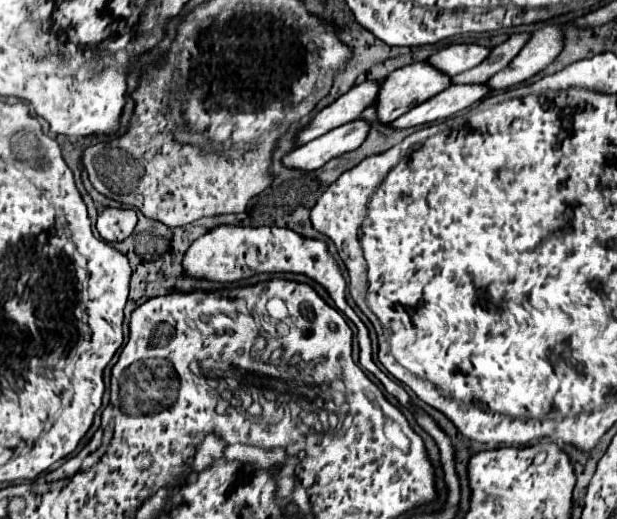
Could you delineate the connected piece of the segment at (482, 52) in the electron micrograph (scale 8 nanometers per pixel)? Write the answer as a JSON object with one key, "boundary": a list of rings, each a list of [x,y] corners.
{"boundary":[[[452,44],[432,54],[426,62],[436,70],[444,70],[444,74],[456,76],[464,70],[478,66],[478,62],[482,62],[488,56],[488,52],[490,52],[488,48],[478,44]]]}

